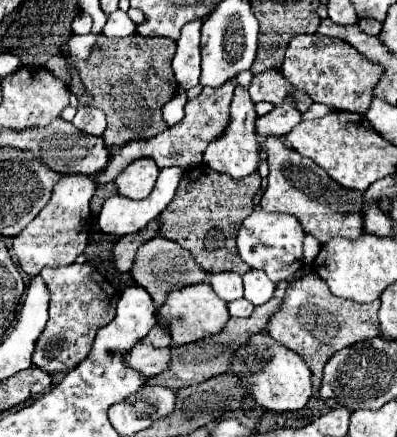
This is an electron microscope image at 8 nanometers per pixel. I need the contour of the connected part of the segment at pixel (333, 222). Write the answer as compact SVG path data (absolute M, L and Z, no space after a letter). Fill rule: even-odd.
M279 136L259 138L259 142L267 152L269 164L269 186L261 198L261 206L267 212L287 212L297 216L303 224L303 230L317 236L319 242L327 242L331 236L357 238L363 232L363 192L341 188L315 162L311 162L311 158L303 158L301 154L295 154L295 150L289 150Z

